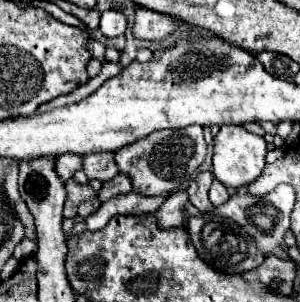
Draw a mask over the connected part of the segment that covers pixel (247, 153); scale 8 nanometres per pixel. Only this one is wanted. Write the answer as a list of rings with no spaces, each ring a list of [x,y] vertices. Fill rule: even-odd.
[[[222,126],[220,132],[214,136],[214,156],[212,156],[214,176],[226,188],[238,188],[238,186],[250,184],[264,170],[266,152],[268,152],[266,150],[266,140],[262,136],[256,136],[242,126]]]

